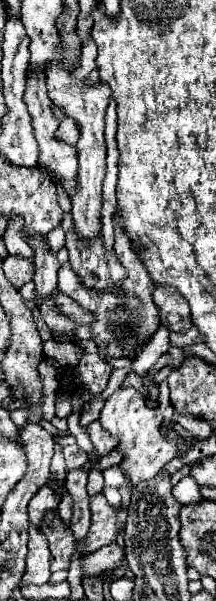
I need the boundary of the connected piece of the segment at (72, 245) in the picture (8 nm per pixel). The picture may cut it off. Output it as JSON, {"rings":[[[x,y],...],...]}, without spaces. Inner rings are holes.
{"rings":[[[71,229],[67,231],[65,245],[69,249],[69,263],[85,287],[115,293],[119,283],[125,279],[125,267],[113,251],[105,251],[101,233],[95,239],[83,241],[77,237],[75,229]]]}

